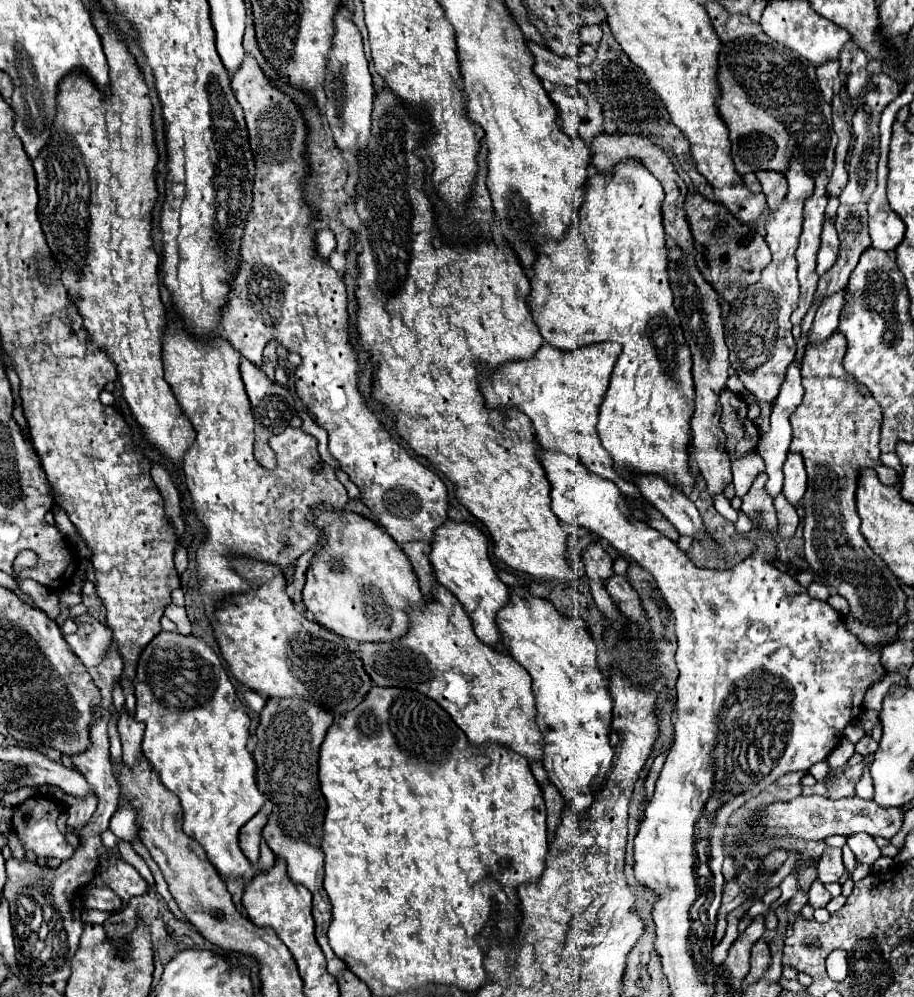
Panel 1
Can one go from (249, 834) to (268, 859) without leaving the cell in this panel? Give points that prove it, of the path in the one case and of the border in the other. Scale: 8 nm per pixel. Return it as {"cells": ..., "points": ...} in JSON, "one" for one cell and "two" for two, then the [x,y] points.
{"cells":"two","points":[[253,864],[256,864],[259,859],[259,846],[261,843],[261,838]]}

